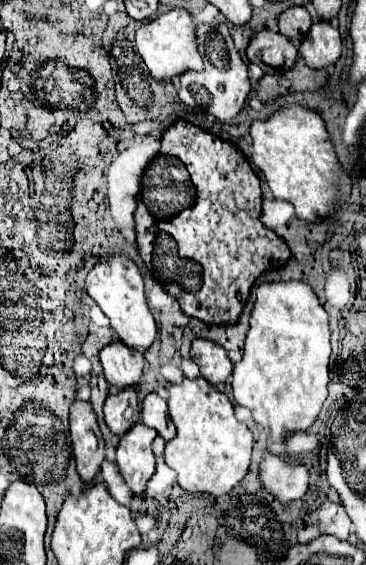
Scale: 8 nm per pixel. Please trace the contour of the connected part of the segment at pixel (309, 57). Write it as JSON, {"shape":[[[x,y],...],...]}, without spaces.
{"shape":[[[330,22],[312,24],[312,30],[304,36],[298,52],[304,62],[314,70],[336,64],[342,54],[342,40],[338,28],[334,28]]]}

